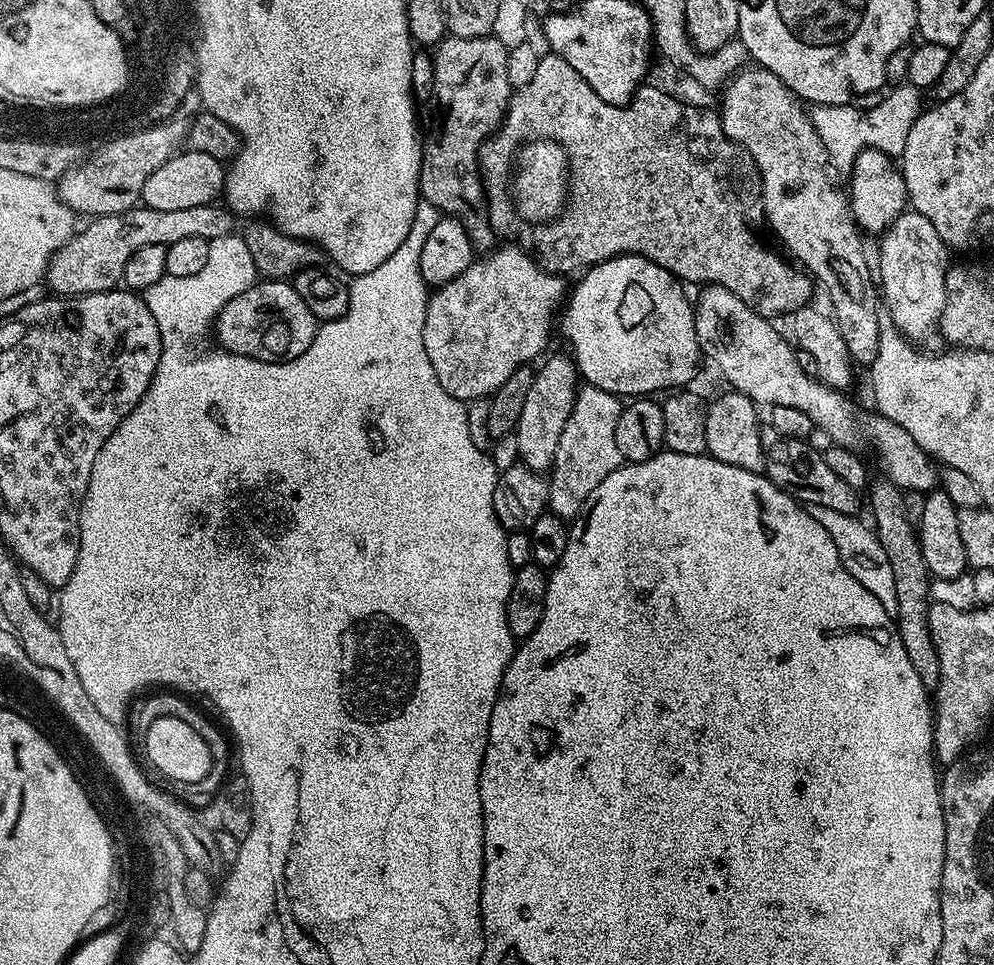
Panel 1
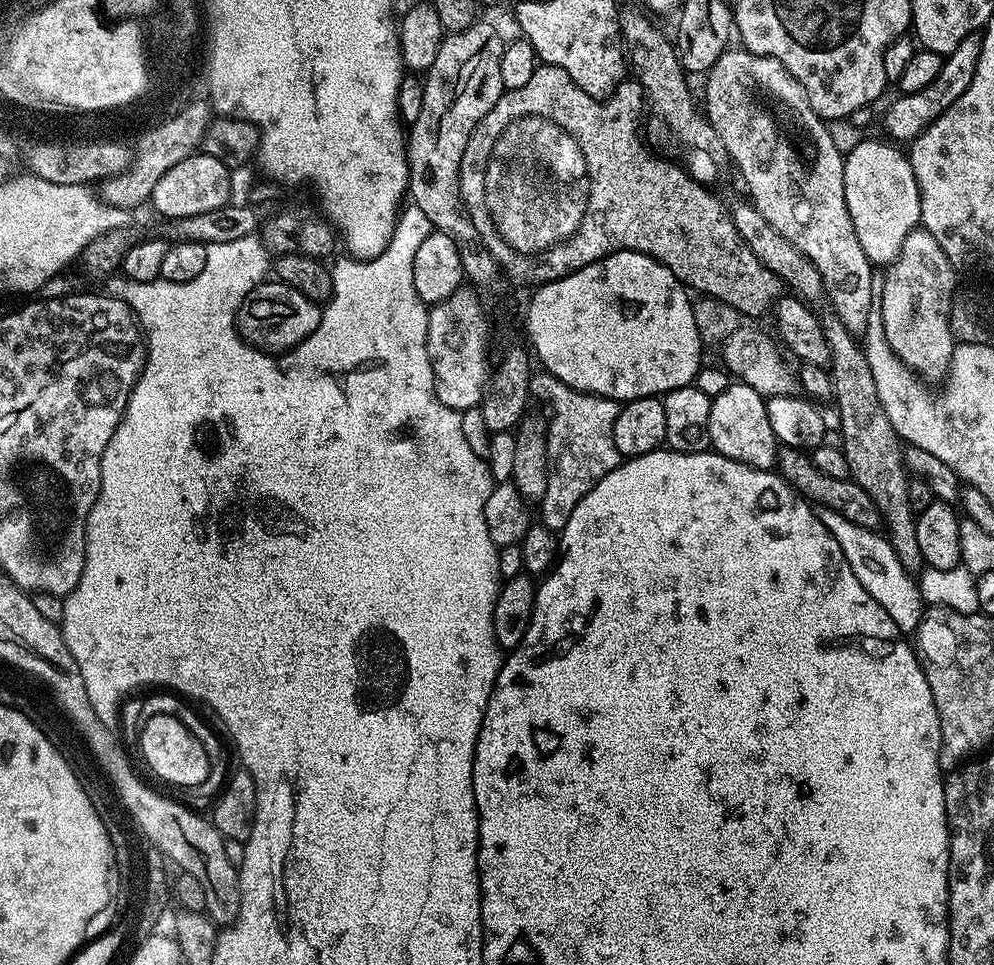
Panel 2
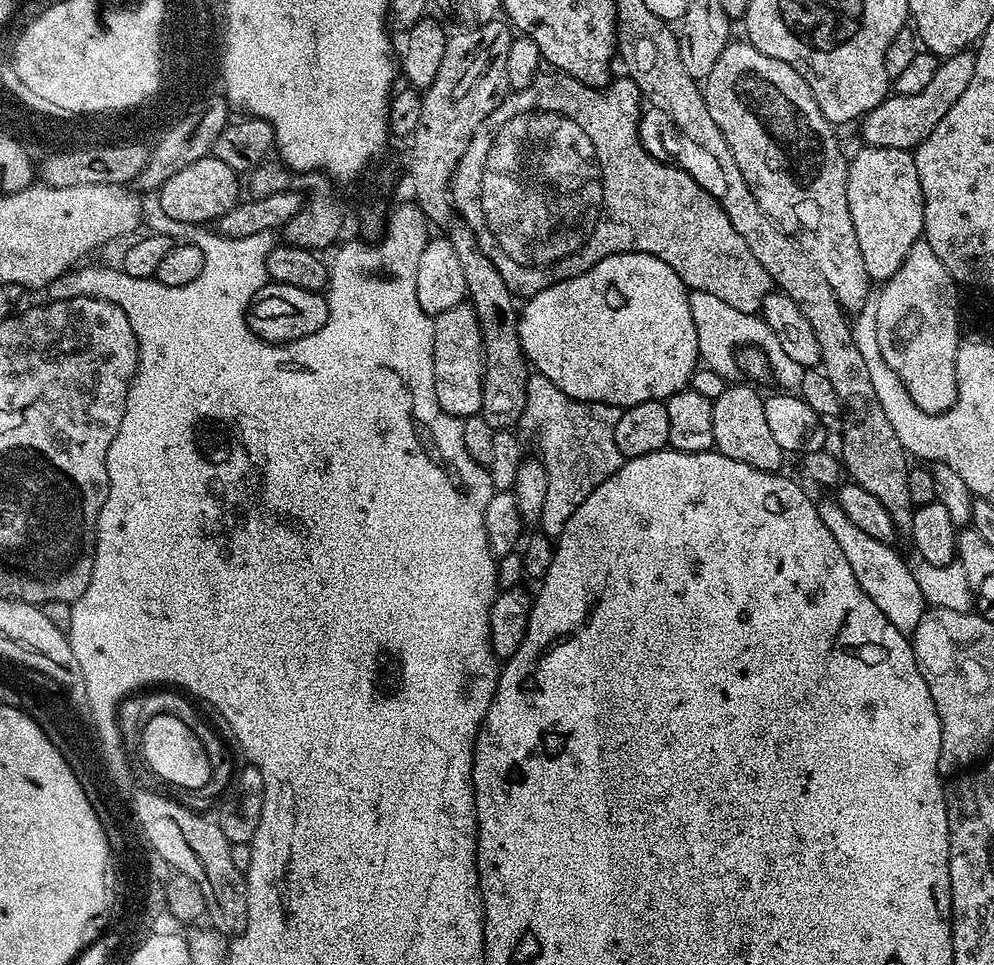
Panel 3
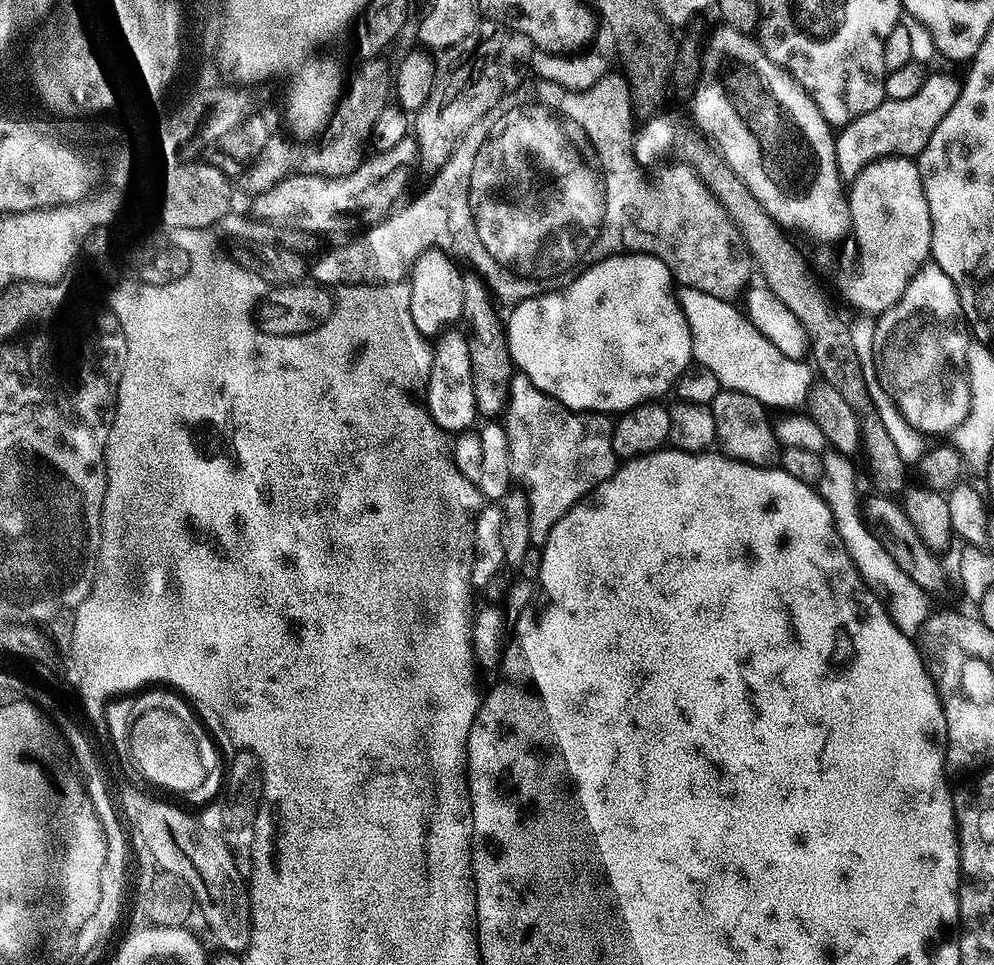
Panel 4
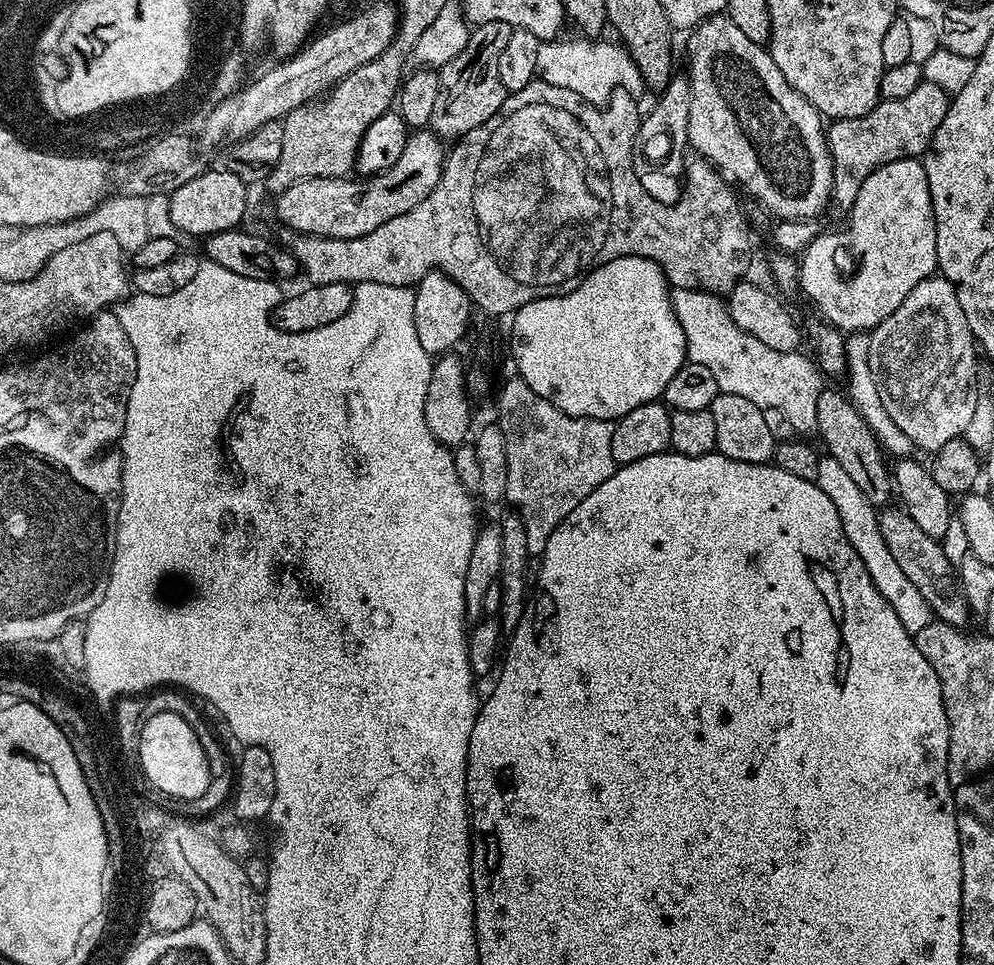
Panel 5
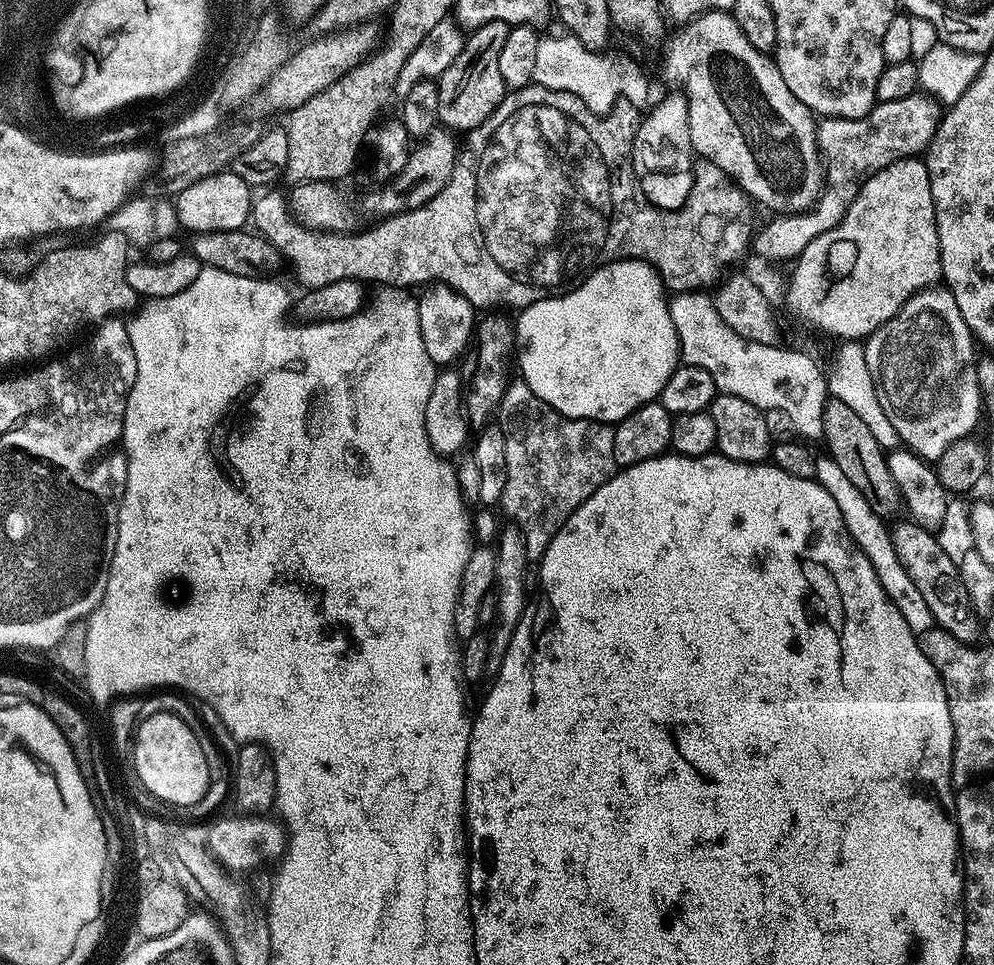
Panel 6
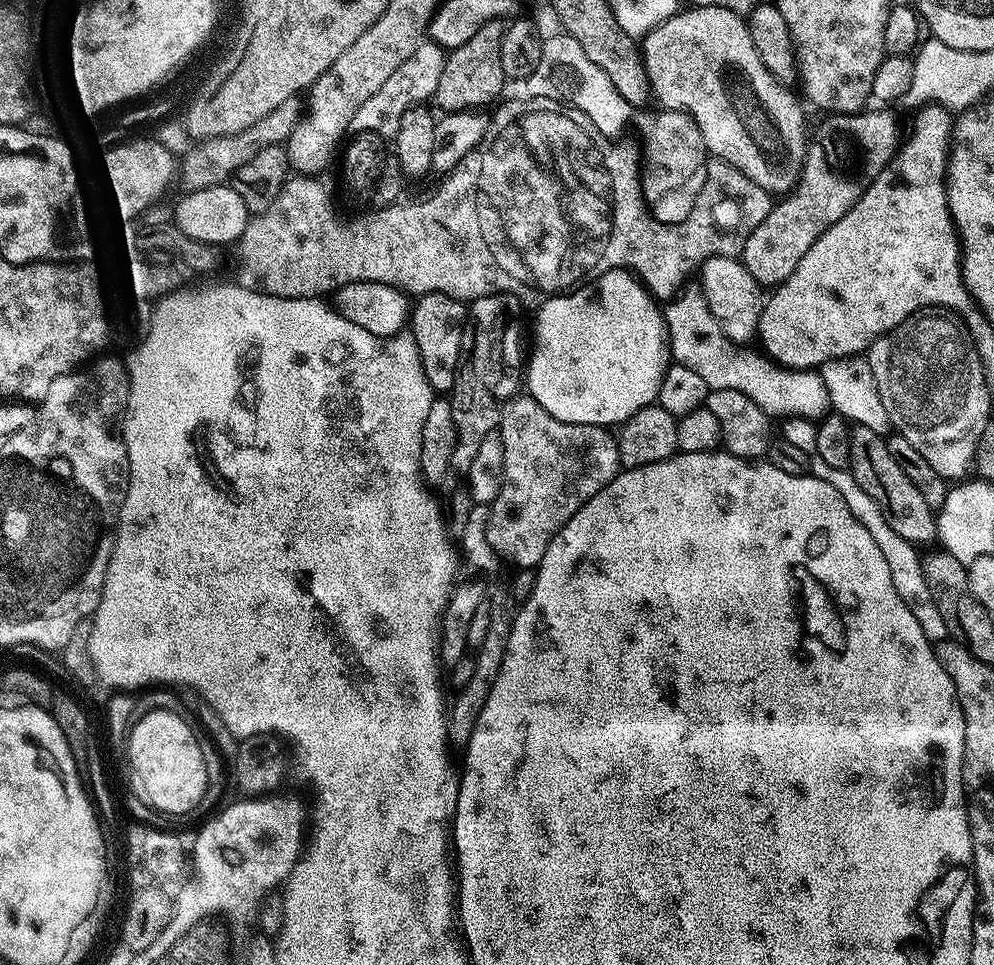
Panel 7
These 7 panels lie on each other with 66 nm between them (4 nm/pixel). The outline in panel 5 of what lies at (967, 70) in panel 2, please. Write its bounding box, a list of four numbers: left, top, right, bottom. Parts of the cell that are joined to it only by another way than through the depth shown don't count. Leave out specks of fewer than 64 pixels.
[827,82,950,209]

